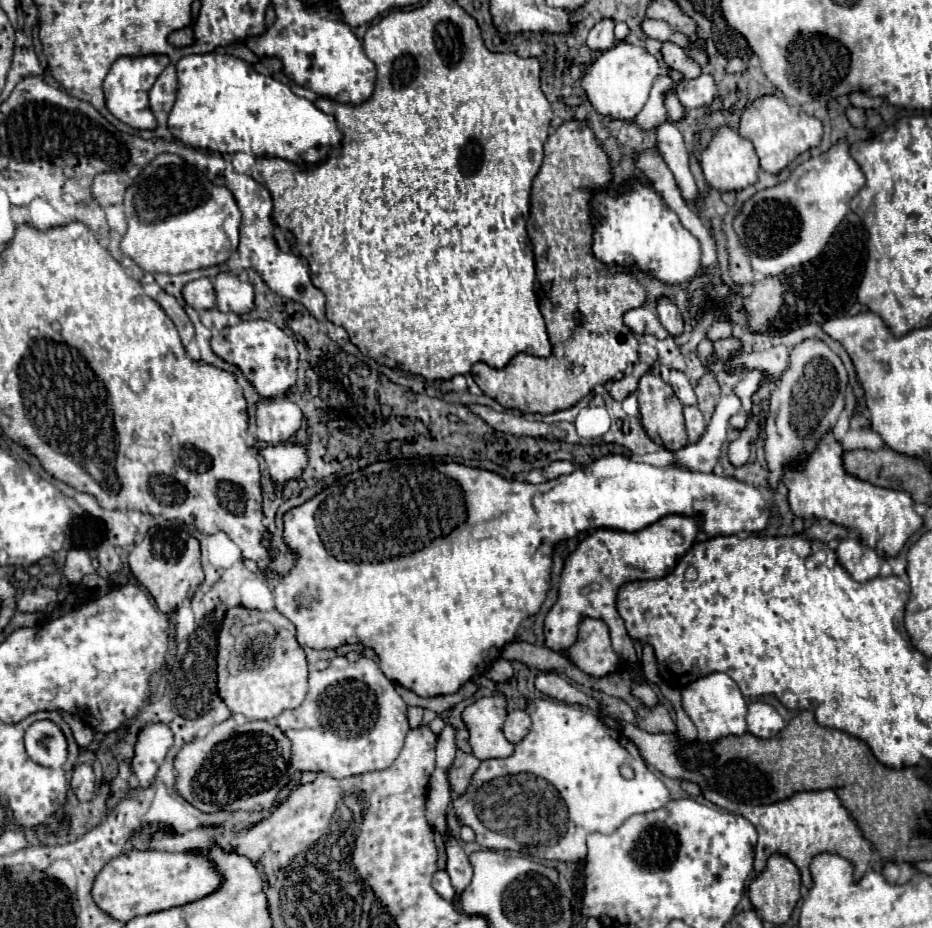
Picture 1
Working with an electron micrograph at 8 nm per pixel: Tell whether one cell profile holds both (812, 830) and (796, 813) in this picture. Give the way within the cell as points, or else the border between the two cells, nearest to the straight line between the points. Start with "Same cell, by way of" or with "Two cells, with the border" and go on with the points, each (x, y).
Same cell, by way of (807, 821)

